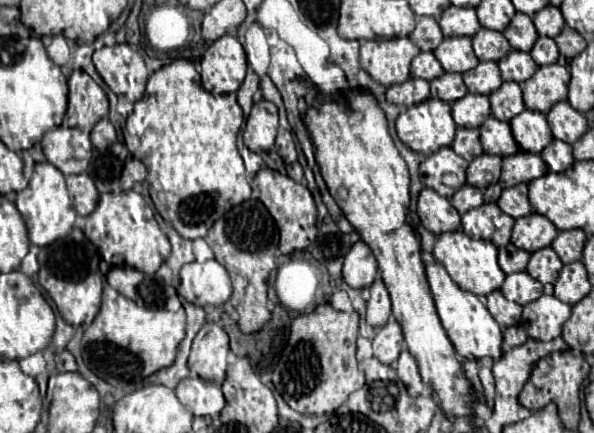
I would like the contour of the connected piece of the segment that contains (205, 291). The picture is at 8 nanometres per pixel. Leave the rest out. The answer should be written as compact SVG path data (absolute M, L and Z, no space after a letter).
M215 259L205 263L187 263L181 269L179 295L193 305L223 305L231 297L231 279L227 269Z

